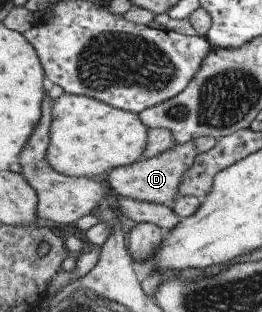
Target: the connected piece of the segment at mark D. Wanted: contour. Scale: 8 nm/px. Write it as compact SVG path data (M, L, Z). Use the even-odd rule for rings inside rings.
M210 136L198 137L187 143L180 143L180 145L175 144L172 148L160 153L160 155L142 158L136 161L136 163L132 163L132 165L119 166L112 171L108 171L104 175L105 184L116 196L140 202L162 204L170 208L173 199L176 197L178 187L180 187L180 179L190 169L192 163L194 163L194 159L200 153L205 153L212 149L215 144L216 139Z

